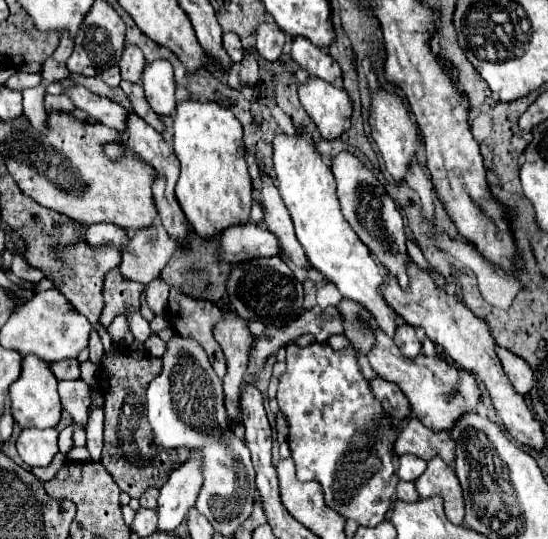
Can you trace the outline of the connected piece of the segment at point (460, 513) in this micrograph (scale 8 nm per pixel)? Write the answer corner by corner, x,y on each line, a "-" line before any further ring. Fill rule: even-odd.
432,457
428,469
414,483
420,497
440,495
444,499
444,511
452,523
464,523
464,497
452,465
446,465
440,457

